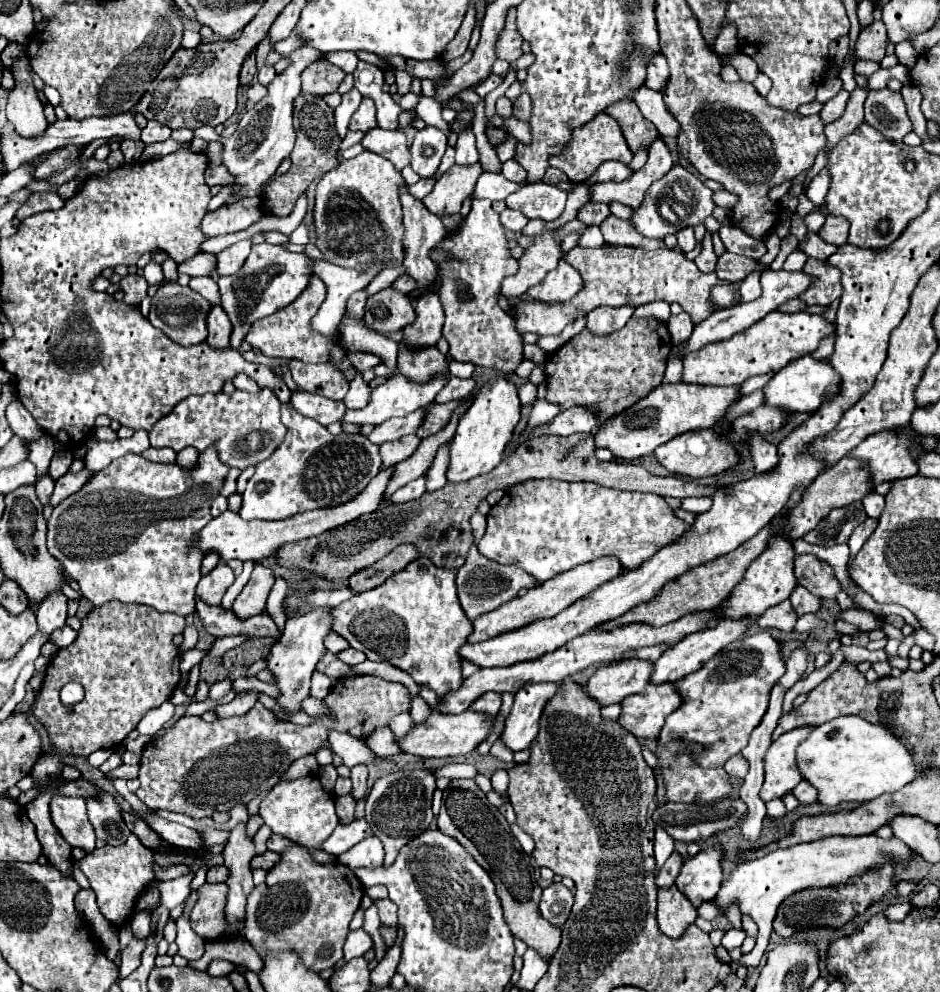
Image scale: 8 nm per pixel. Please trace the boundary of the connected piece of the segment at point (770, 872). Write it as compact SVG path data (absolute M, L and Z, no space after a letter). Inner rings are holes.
M860 835L860 837L826 837L814 843L802 843L788 849L778 849L772 853L766 853L760 859L748 861L738 865L728 881L722 883L722 889L716 895L716 905L720 915L726 915L730 905L736 905L740 909L740 915L748 915L758 925L758 943L756 947L742 957L742 965L746 967L758 967L762 955L768 949L768 937L772 933L772 921L776 917L776 909L784 897L790 897L792 893L806 889L806 887L828 887L848 881L854 875L866 873L870 867L876 867L884 861L896 863L896 867L908 867L908 861L912 859L912 851L908 845L904 845L898 837L882 839L878 835Z

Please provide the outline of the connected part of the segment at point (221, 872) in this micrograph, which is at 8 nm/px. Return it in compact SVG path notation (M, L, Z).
M213 866L209 868L206 875L206 882L208 883L222 883L228 879L229 871L224 866Z

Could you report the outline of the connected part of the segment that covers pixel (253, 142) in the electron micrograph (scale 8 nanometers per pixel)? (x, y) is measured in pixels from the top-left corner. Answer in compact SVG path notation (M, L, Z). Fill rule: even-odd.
M298 49L298 53L292 53L292 65L288 65L286 71L278 73L276 79L268 85L268 97L258 101L252 111L244 113L232 137L218 139L222 143L222 165L234 177L234 185L240 187L240 191L228 197L224 205L238 203L244 197L260 197L262 187L272 179L278 165L290 155L294 147L292 101L300 93L300 73L310 63L318 61L318 57L320 53L316 53L316 49Z

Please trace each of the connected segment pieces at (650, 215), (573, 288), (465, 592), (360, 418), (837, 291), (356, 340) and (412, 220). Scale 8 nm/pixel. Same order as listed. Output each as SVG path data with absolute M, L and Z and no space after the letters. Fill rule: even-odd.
M676 165L648 189L640 209L632 211L634 213L632 225L636 225L636 229L648 239L664 239L666 235L678 233L684 227L694 227L698 223L704 223L704 219L712 215L714 207L716 205L712 201L712 191L706 189L694 173ZM654 223L656 223L656 231L654 231Z
M564 259L552 273L548 273L536 287L528 289L528 295L536 301L552 303L552 301L568 301L584 287L580 273L570 267Z
M472 547L468 561L458 569L456 585L464 613L470 621L474 621L478 615L494 611L502 603L516 597L522 587L534 587L536 581L532 581L528 573L520 573L520 569L516 569L514 565L496 565L496 561L488 561L488 557L484 557L476 547Z
M442 371L442 373L436 373L430 381L426 383L412 383L408 377L404 375L394 375L392 379L388 379L384 385L372 389L372 401L364 407L364 409L356 409L356 411L346 411L344 419L342 421L348 421L348 423L358 423L358 425L366 425L366 423L372 423L372 425L380 425L382 421L386 419L392 419L392 417L404 417L416 409L422 409L426 405L430 405L434 401L434 397L438 395L438 391L446 385L450 373L448 371Z
M808 257L804 269L812 277L810 287L800 293L800 299L806 305L822 305L828 307L834 299L842 295L842 285L840 285L840 271L832 265L828 265L822 259L812 259Z
M360 289L358 293L354 293L348 299L348 317L344 319L342 325L342 345L348 351L372 351L376 355L382 357L384 365L388 367L396 367L396 353L398 353L398 345L394 341L388 341L384 335L368 331L362 325L362 313L364 313L364 305L366 305L368 293L364 289Z
M400 189L400 201L402 201L402 209L404 209L404 267L408 271L408 275L412 275L418 281L418 289L428 289L430 283L436 281L436 273L438 267L434 261L430 261L428 253L430 249L434 249L444 235L448 233L446 227L442 225L442 221L438 217L432 217L432 213L428 213L422 205L422 201L416 201L408 189Z

